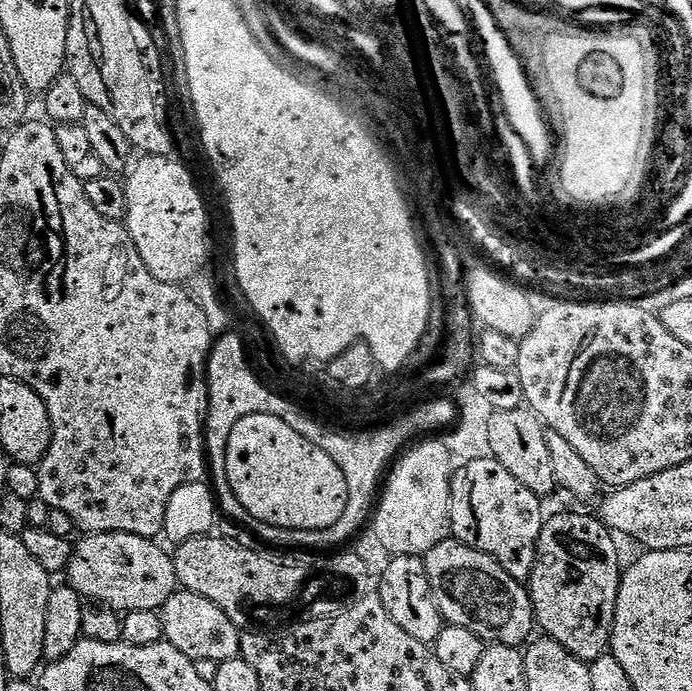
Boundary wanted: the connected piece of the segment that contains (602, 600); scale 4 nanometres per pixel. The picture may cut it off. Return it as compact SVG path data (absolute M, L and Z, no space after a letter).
M560 512L557 516L549 515L544 521L544 529L538 538L538 546L536 547L536 565L532 571L530 581L530 595L532 597L532 611L536 613L536 624L544 627L542 630L545 637L552 637L561 643L572 655L576 655L578 659L591 662L605 655L609 651L612 643L612 627L614 626L614 614L616 613L616 603L618 602L618 590L620 589L620 577L622 575L622 564L620 568L620 552L616 549L616 544L612 541L613 533L605 527L602 519L595 515L583 516L580 512Z

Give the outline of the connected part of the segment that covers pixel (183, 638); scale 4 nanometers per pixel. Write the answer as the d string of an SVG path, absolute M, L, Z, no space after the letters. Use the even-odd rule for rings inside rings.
M178 590L164 604L160 617L164 623L164 640L173 644L186 658L197 662L209 660L212 666L219 666L226 660L240 656L241 629L214 602L187 590Z

